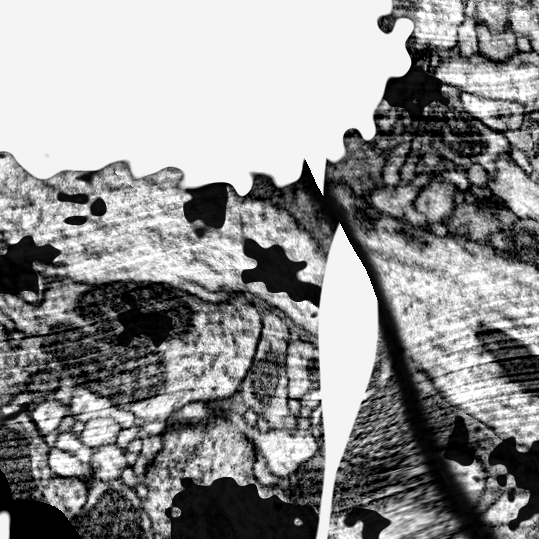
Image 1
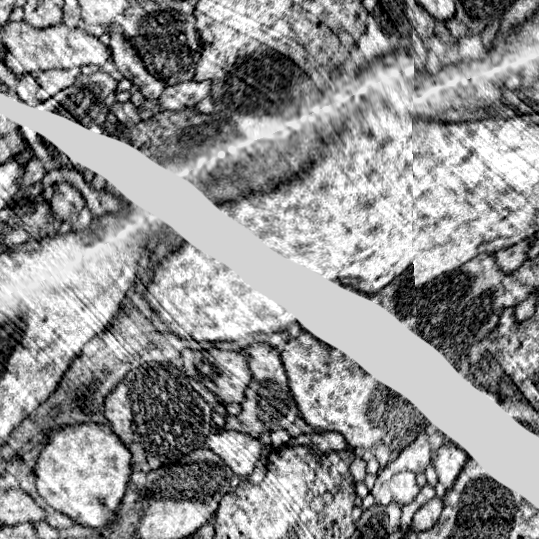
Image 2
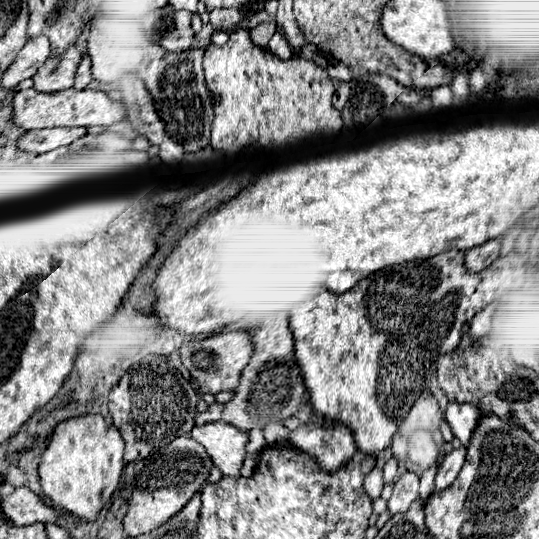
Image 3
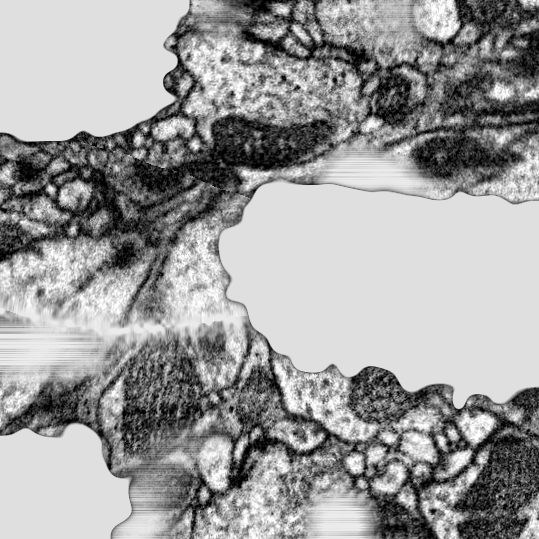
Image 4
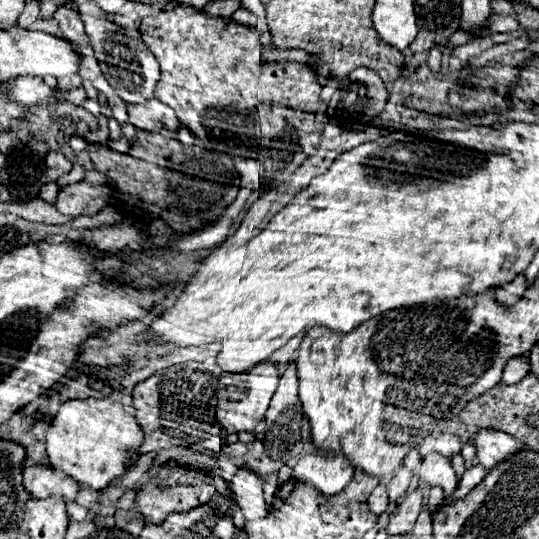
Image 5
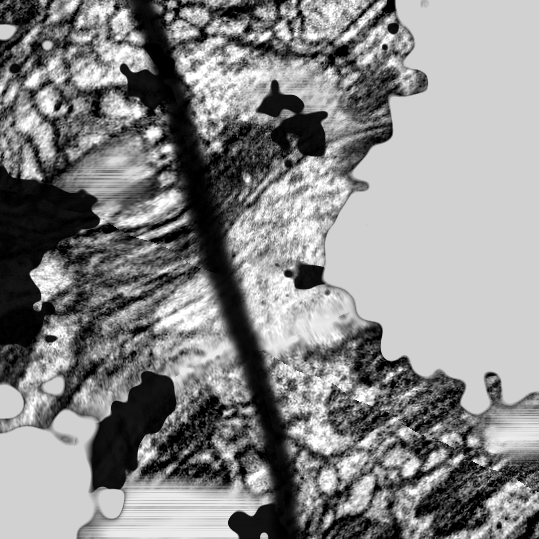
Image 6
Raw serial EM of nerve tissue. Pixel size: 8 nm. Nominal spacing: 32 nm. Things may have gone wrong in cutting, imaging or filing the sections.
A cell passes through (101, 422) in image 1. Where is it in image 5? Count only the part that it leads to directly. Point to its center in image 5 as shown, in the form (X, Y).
(435, 470)

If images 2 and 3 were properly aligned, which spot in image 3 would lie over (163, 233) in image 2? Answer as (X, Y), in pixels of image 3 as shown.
(203, 205)

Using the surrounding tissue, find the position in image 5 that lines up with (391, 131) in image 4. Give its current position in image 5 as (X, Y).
(349, 138)

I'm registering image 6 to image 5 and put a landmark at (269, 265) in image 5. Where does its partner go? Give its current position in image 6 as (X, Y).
(260, 242)

